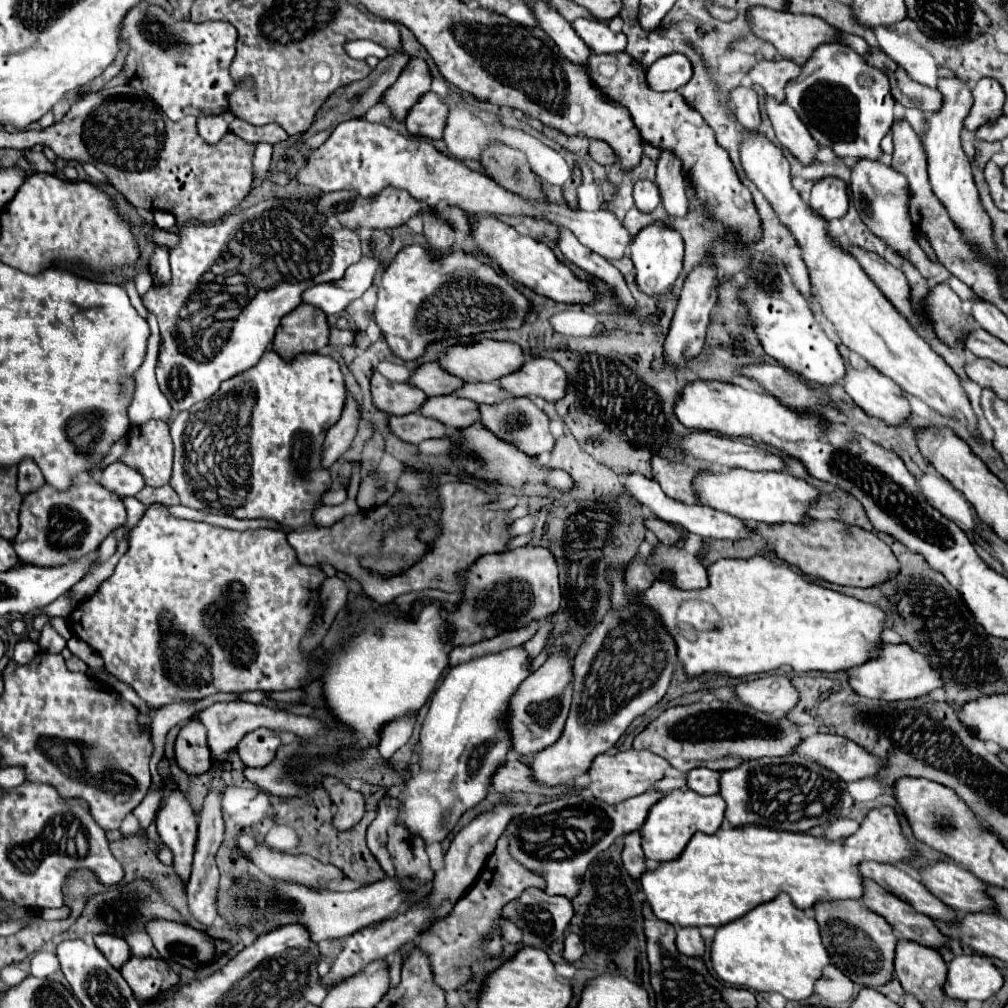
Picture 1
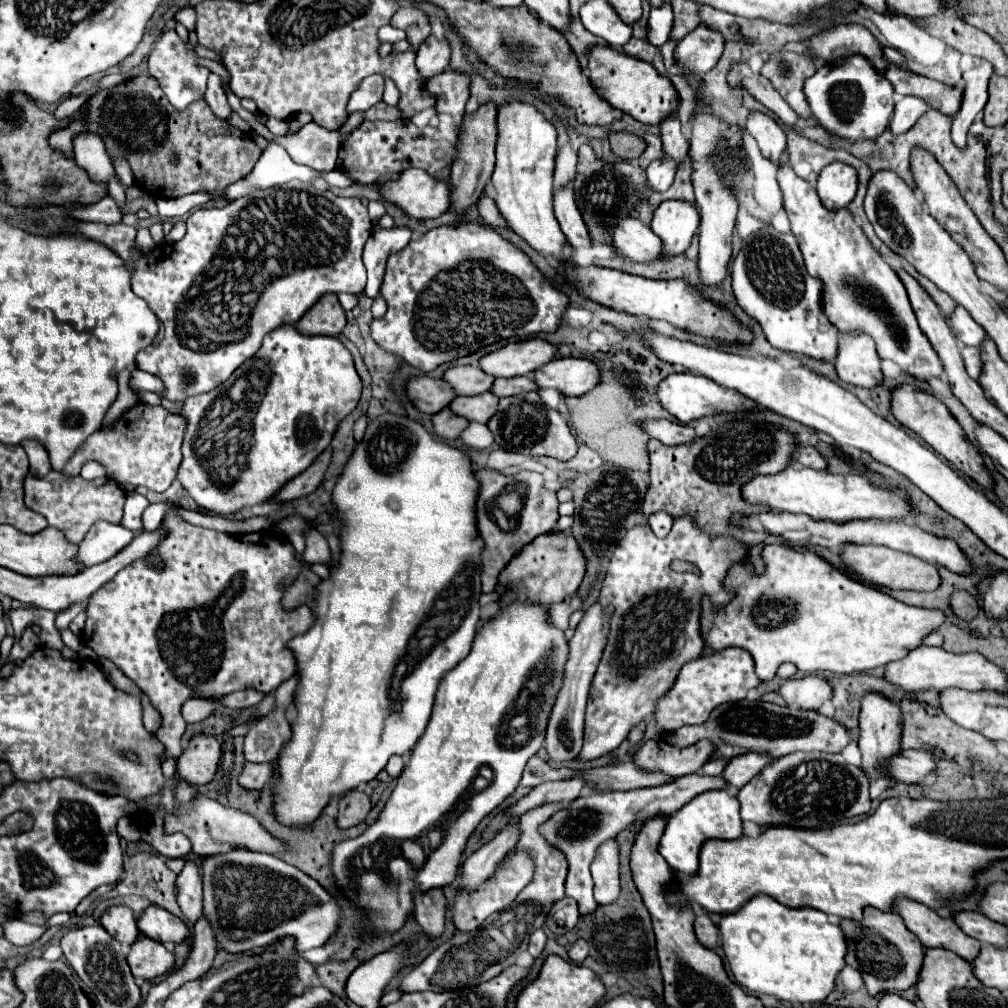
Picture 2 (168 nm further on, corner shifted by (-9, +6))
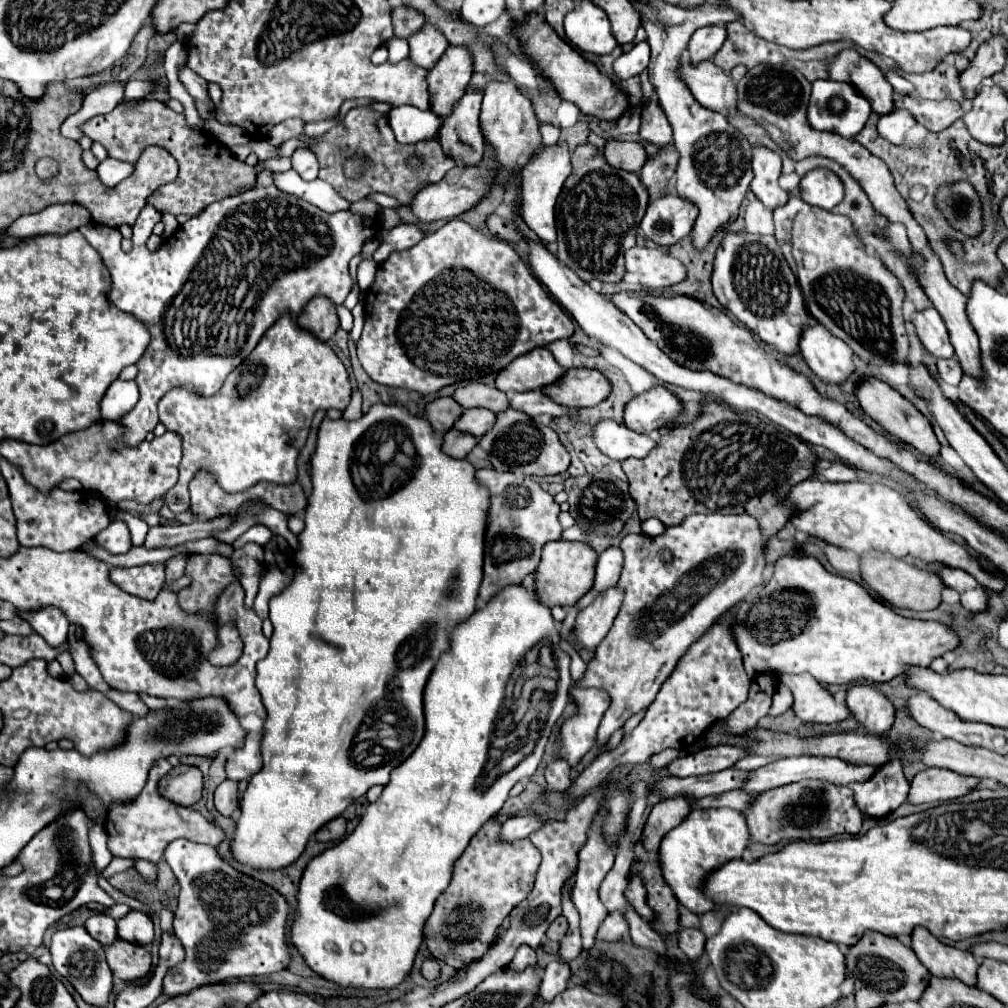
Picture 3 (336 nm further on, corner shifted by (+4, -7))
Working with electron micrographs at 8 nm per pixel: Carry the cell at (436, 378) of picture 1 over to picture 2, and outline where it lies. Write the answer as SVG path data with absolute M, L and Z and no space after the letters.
M451 366L449 370L445 370L443 380L449 382L455 394L475 396L487 392L495 378L485 374L479 366Z

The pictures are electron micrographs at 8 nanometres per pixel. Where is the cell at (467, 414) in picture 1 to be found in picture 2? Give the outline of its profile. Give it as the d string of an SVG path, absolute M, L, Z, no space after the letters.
M491 392L477 394L477 396L457 396L457 400L449 404L449 410L467 420L487 422L497 412L497 402L499 398L493 396Z

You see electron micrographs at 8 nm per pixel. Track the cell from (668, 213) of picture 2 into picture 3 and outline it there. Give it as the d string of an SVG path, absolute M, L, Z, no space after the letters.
M666 193L650 201L640 229L654 243L670 247L692 231L696 217L698 207L692 201L676 193Z

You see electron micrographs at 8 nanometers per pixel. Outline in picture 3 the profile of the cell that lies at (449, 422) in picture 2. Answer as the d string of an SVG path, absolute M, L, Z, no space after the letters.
M450 429L444 435L444 453L448 453L454 459L464 459L474 447L478 445L478 439L470 433L462 433L456 429Z

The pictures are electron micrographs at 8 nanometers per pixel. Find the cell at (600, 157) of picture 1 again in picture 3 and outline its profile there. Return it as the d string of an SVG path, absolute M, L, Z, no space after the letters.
M608 141L604 157L610 165L624 171L640 171L648 159L646 149L634 141Z

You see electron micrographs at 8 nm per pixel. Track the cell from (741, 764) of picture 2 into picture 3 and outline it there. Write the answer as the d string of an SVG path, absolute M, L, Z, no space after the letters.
M814 755L786 757L786 759L780 759L776 763L770 763L766 767L760 767L760 769L752 771L752 777L748 779L748 785L744 785L744 791L764 793L768 789L776 789L776 787L782 787L782 785L788 785L788 783L796 783L796 781L802 781L802 779L822 779L822 781L828 781L832 785L864 783L868 779L872 779L876 771L878 771L876 765L856 765L856 763L842 761L838 757L814 757Z

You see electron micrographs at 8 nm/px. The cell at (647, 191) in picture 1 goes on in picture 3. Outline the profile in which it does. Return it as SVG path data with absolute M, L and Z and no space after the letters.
M668 143L666 147L662 147L654 157L650 157L646 161L646 165L640 171L640 179L646 187L660 187L664 189L668 179L672 177L674 169L678 165L678 153L674 143Z

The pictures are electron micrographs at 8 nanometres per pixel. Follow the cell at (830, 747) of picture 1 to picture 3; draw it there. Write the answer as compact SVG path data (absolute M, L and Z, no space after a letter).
M924 769L914 777L908 801L910 803L952 801L978 789L980 783L982 781L976 777L966 777L950 769Z

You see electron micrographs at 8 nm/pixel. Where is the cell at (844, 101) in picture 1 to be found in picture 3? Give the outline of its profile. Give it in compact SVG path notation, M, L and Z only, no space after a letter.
M818 79L812 83L812 95L808 105L808 121L818 131L832 131L842 137L852 139L864 127L868 115L872 113L868 101L860 95L860 91L848 83L832 81L832 79Z

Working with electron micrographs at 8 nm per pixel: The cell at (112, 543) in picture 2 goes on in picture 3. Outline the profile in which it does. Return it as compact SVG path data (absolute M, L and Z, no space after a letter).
M116 519L112 521L100 535L94 537L94 543L102 545L104 549L108 549L110 553L126 553L130 547L132 547L132 541L130 541L130 531L126 527L124 521Z

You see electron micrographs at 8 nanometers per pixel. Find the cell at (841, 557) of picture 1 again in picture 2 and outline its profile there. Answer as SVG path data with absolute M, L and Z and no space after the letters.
M845 544L841 550L843 564L861 576L865 582L871 582L875 586L885 586L891 590L923 590L929 592L941 584L937 566L925 560L919 560L913 554L897 552L887 546L863 546L863 544Z

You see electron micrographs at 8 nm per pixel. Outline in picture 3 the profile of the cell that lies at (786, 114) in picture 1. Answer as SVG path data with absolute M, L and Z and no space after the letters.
M702 61L698 65L680 63L678 77L700 105L714 111L722 111L722 107L736 109L734 81L712 61Z

